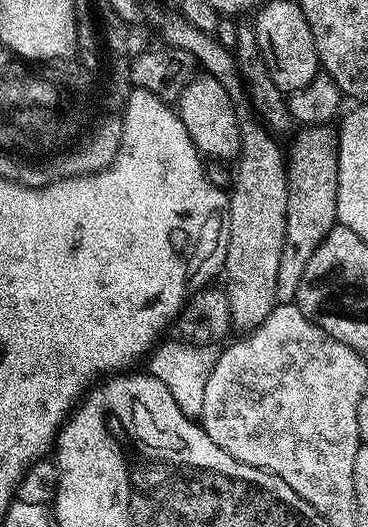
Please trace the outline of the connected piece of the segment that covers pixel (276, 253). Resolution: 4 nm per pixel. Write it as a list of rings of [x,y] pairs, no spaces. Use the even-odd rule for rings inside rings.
[[[211,50],[203,54],[200,64],[208,70],[209,75],[216,77],[228,90],[231,102],[236,110],[236,122],[240,126],[240,150],[236,157],[238,169],[234,172],[234,189],[228,192],[228,242],[226,243],[226,262],[224,277],[226,286],[224,293],[230,307],[230,323],[238,330],[252,330],[268,318],[268,314],[279,303],[276,298],[276,274],[280,274],[280,254],[284,250],[286,241],[286,215],[288,214],[288,164],[284,159],[284,152],[278,149],[273,140],[271,129],[263,123],[258,112],[248,103],[247,89],[239,75],[238,63],[234,58],[225,60],[217,56],[217,51]]]

